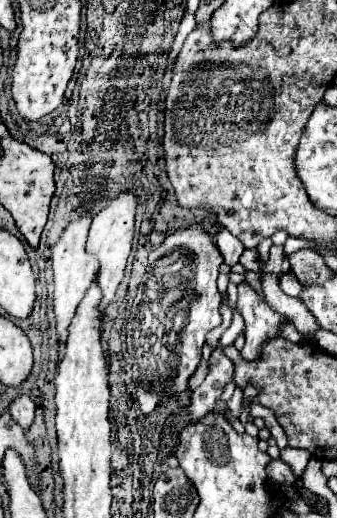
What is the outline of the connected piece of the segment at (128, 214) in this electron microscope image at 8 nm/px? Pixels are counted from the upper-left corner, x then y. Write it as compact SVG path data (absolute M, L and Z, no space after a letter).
M129 192L119 194L115 200L111 200L111 204L107 208L103 208L91 222L89 228L89 236L87 236L87 252L93 254L99 260L99 274L97 274L97 286L103 292L99 310L101 316L105 312L105 308L109 306L109 302L115 298L115 290L119 286L119 282L125 276L125 266L127 266L127 258L131 252L131 244L133 244L133 226L135 226L135 206L137 206L137 198Z

